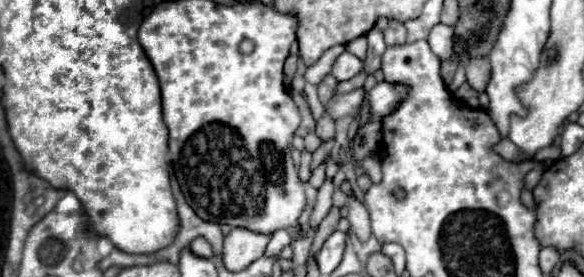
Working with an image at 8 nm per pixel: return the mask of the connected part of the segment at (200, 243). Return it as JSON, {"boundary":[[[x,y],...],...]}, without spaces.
{"boundary":[[[197,237],[197,239],[191,243],[189,249],[191,249],[195,255],[203,257],[203,259],[211,259],[211,257],[213,257],[213,249],[211,249],[211,245],[209,245],[203,237]]]}

